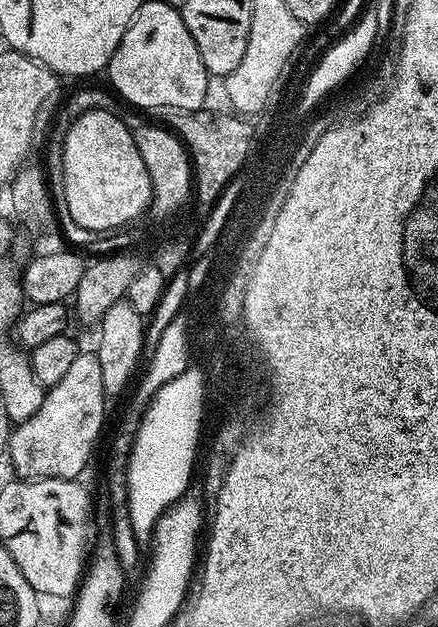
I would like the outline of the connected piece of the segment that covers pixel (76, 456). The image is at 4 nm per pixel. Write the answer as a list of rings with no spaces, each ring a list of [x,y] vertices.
[[[81,351],[69,372],[53,388],[47,389],[42,406],[30,418],[8,433],[6,459],[21,480],[74,480],[83,477],[84,467],[96,448],[96,439],[104,428],[104,387],[102,365],[97,353]]]

